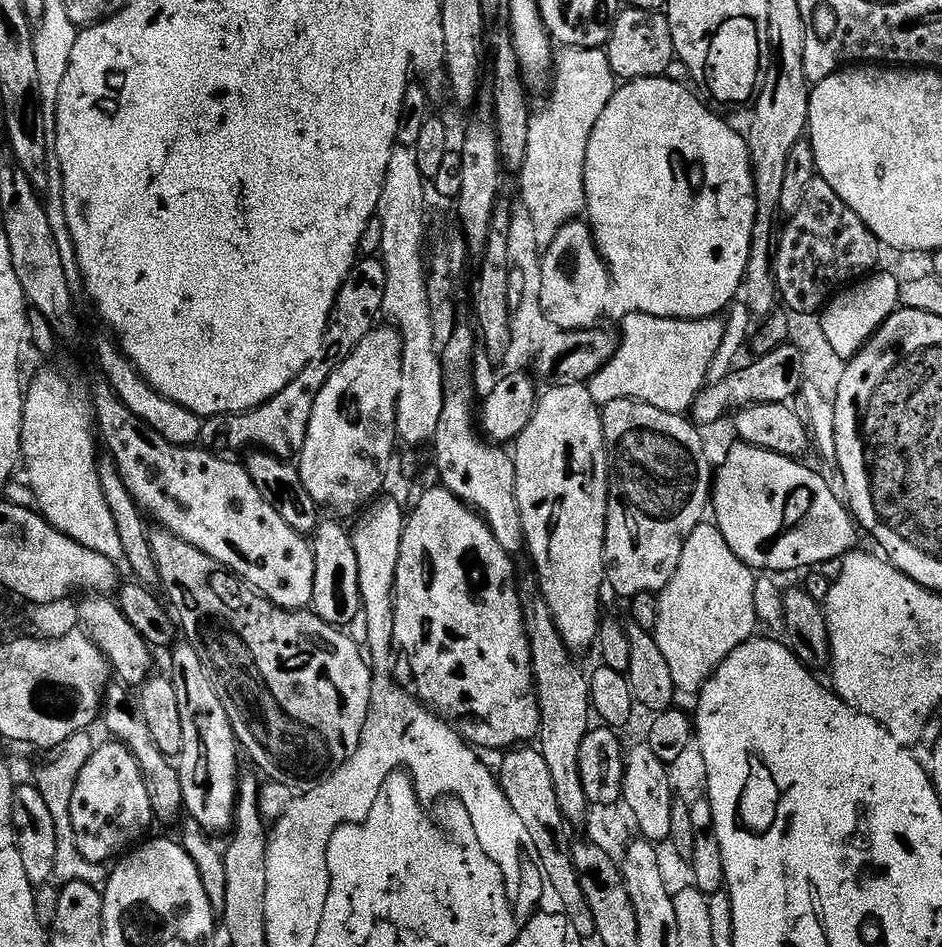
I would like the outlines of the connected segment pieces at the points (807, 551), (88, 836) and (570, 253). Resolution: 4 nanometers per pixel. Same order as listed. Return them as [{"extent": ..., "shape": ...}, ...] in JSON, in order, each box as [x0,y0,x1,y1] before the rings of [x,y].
[{"extent":[710,442,857,572],"shape":[[[736,442],[724,465],[718,468],[710,489],[710,512],[722,538],[747,568],[764,572],[796,572],[815,564],[839,561],[857,547],[857,525],[845,501],[833,494],[832,484],[799,459],[783,456],[752,444]]]},{"extent":[70,743,154,865],"shape":[[[101,743],[95,749],[93,756],[78,774],[70,803],[74,838],[77,839],[78,850],[86,864],[107,865],[108,860],[115,861],[123,857],[129,849],[145,839],[144,831],[154,824],[150,794],[142,778],[140,763],[124,744],[107,743]]]},{"extent":[538,222,613,332],"shape":[[[573,222],[554,238],[552,244],[547,245],[544,261],[540,264],[538,275],[542,280],[541,306],[543,315],[553,329],[562,332],[576,332],[580,328],[595,328],[601,323],[600,315],[608,304],[608,291],[613,291],[612,277],[608,274],[608,265],[600,256],[600,249],[596,247],[596,240],[592,237],[592,229],[587,223]]]}]

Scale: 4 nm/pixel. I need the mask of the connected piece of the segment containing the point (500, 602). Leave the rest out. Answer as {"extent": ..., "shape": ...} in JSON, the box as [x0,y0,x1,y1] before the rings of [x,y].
{"extent":[394,487,540,750],"shape":[[[436,487],[429,492],[419,493],[420,501],[416,509],[406,516],[402,546],[396,571],[396,590],[394,593],[394,638],[395,651],[404,655],[408,668],[412,671],[412,680],[416,683],[415,695],[425,708],[432,709],[440,719],[444,720],[463,740],[477,750],[483,748],[504,748],[512,750],[517,746],[527,745],[537,739],[540,731],[540,703],[536,697],[536,681],[532,679],[532,655],[528,641],[528,626],[524,618],[524,600],[516,589],[516,568],[512,565],[513,557],[502,546],[498,546],[498,538],[490,530],[490,526],[474,509],[463,504],[453,492]]]}

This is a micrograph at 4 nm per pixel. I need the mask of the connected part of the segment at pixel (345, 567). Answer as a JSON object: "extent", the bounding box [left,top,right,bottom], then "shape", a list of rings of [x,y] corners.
{"extent":[311,519,362,630],"shape":[[[325,519],[314,533],[312,553],[316,555],[314,566],[314,594],[311,607],[327,624],[341,630],[347,629],[362,612],[360,587],[358,586],[358,557],[354,554],[354,542],[349,529]]]}

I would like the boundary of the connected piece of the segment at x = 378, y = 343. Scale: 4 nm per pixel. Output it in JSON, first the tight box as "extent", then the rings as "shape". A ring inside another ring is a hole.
{"extent":[298,327,403,513],"shape":[[[373,327],[372,332],[366,334],[360,345],[334,370],[334,374],[330,374],[310,414],[310,426],[298,457],[298,467],[302,486],[306,486],[310,498],[324,510],[333,508],[336,512],[359,513],[369,501],[379,497],[392,451],[398,445],[396,403],[402,390],[403,340],[395,328],[380,327]]]}

